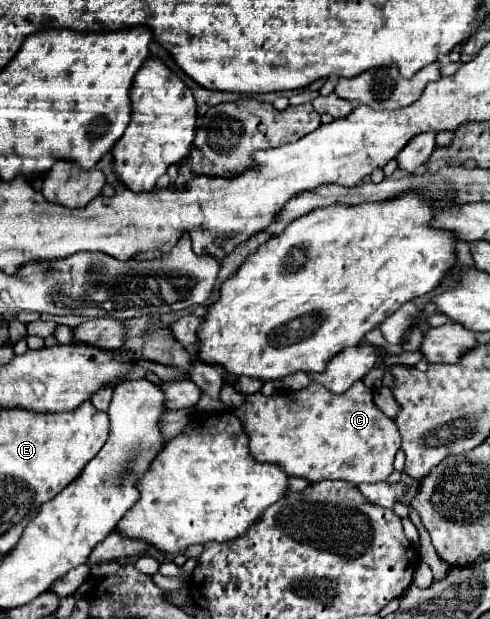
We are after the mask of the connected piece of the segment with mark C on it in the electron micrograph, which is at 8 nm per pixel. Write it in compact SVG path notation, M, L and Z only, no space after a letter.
M356 381L348 391L336 395L320 383L310 383L306 389L294 393L246 397L246 403L236 409L244 429L250 435L250 453L258 461L278 463L292 477L306 477L310 483L322 479L346 479L350 483L378 483L386 481L394 471L394 455L402 445L400 431L392 417L386 417L374 403L374 393L362 381Z

